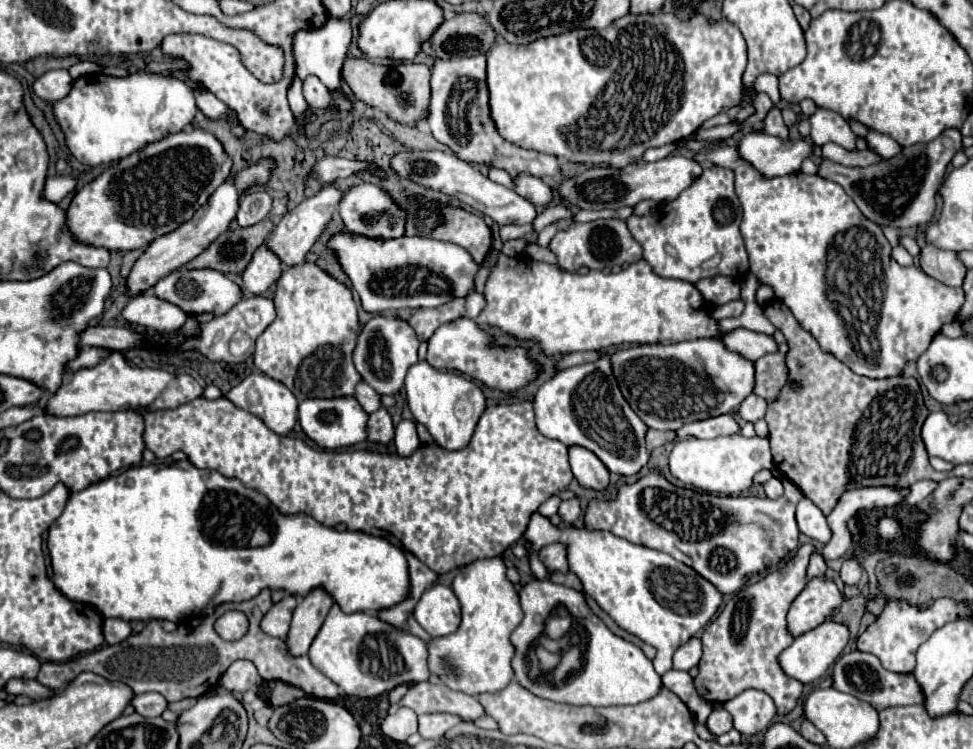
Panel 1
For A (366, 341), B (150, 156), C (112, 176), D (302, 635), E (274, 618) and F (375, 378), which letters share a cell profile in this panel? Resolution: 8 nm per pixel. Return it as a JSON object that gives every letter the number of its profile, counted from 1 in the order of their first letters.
{"A":1,"B":2,"C":2,"D":3,"E":4,"F":1}

